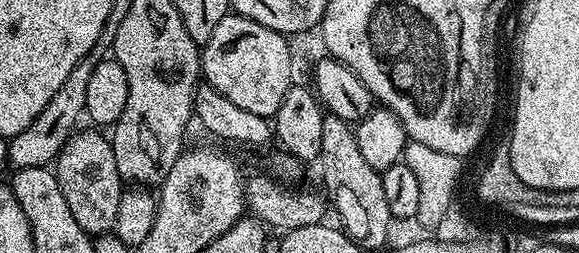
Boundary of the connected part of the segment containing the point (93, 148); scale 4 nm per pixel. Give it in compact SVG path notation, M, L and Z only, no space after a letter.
M83 128L76 131L64 143L58 153L56 172L60 191L64 191L64 200L72 211L76 223L84 232L97 235L109 233L116 223L116 210L120 207L120 199L124 192L124 182L120 171L116 171L116 155L110 146L111 138L97 128Z

